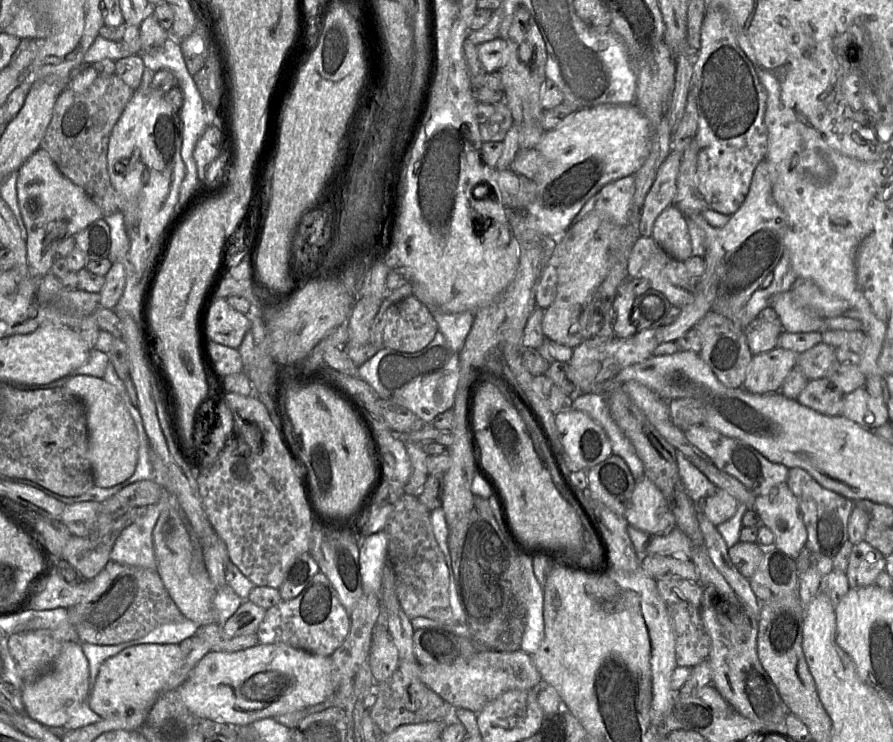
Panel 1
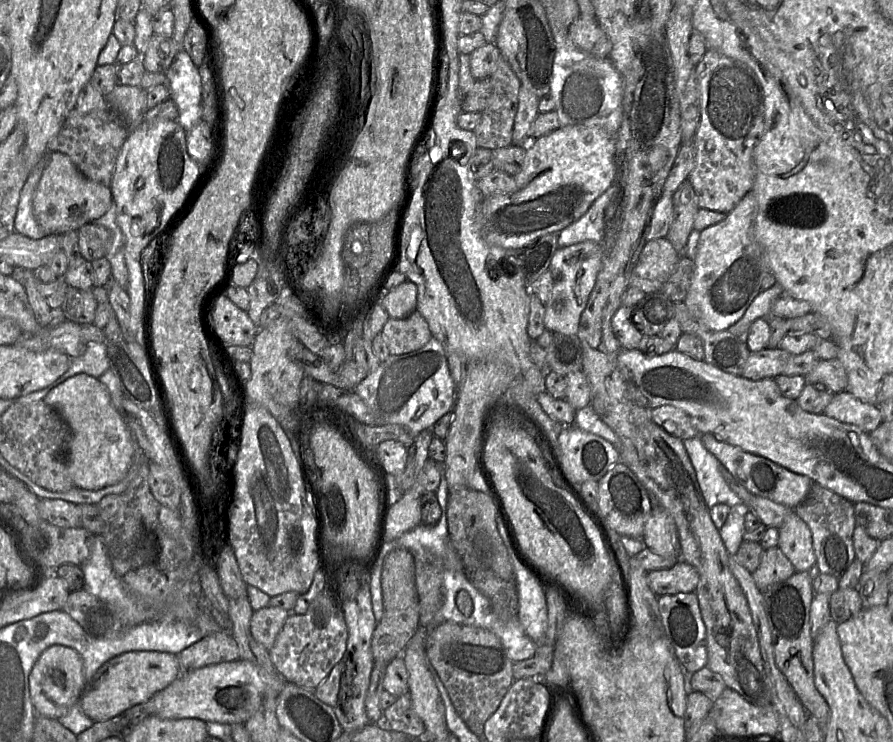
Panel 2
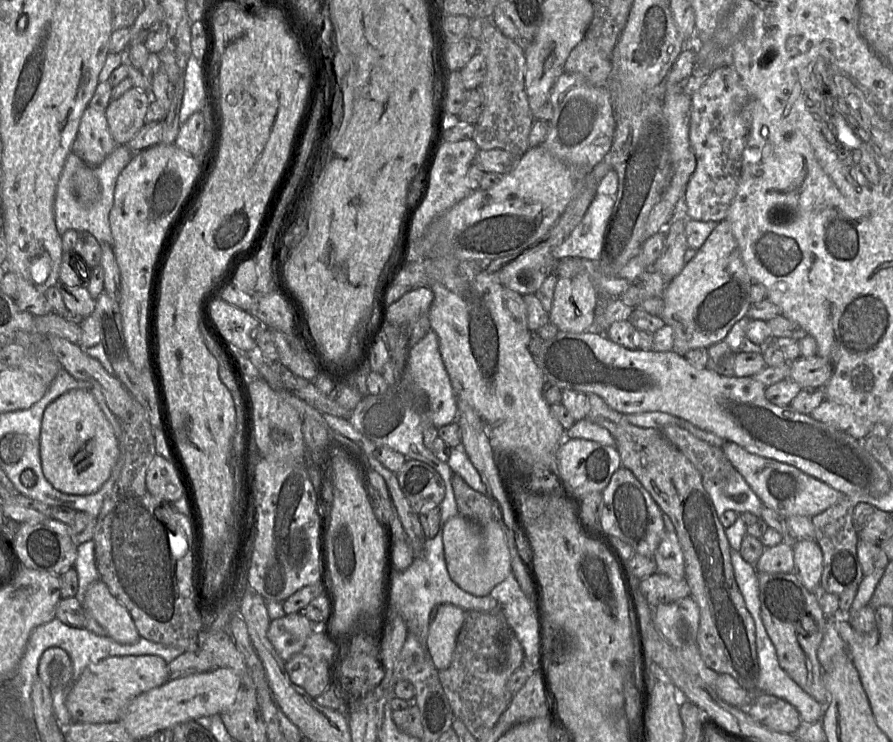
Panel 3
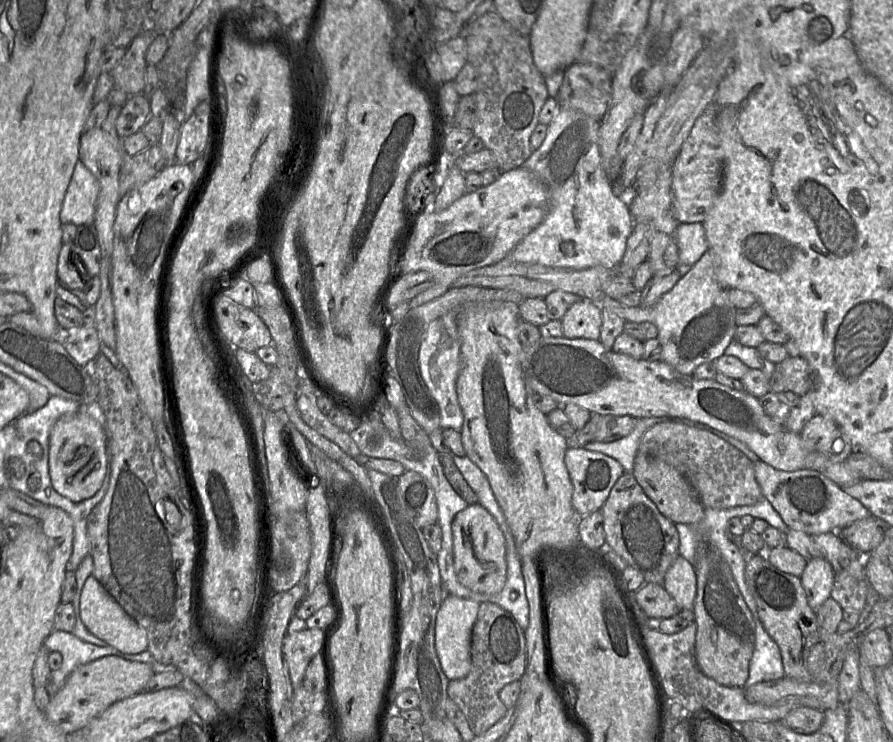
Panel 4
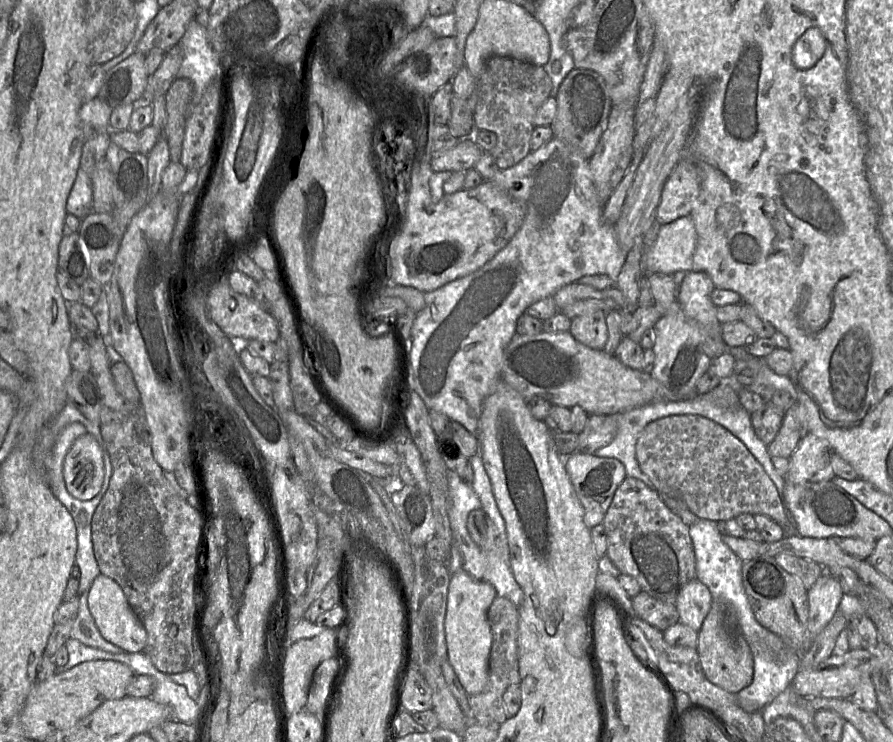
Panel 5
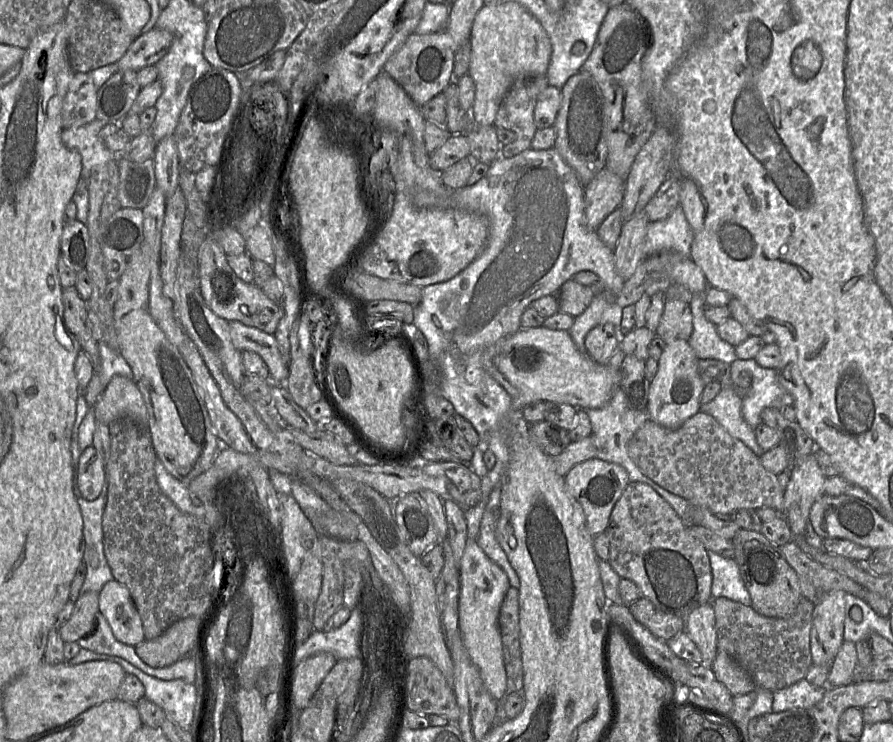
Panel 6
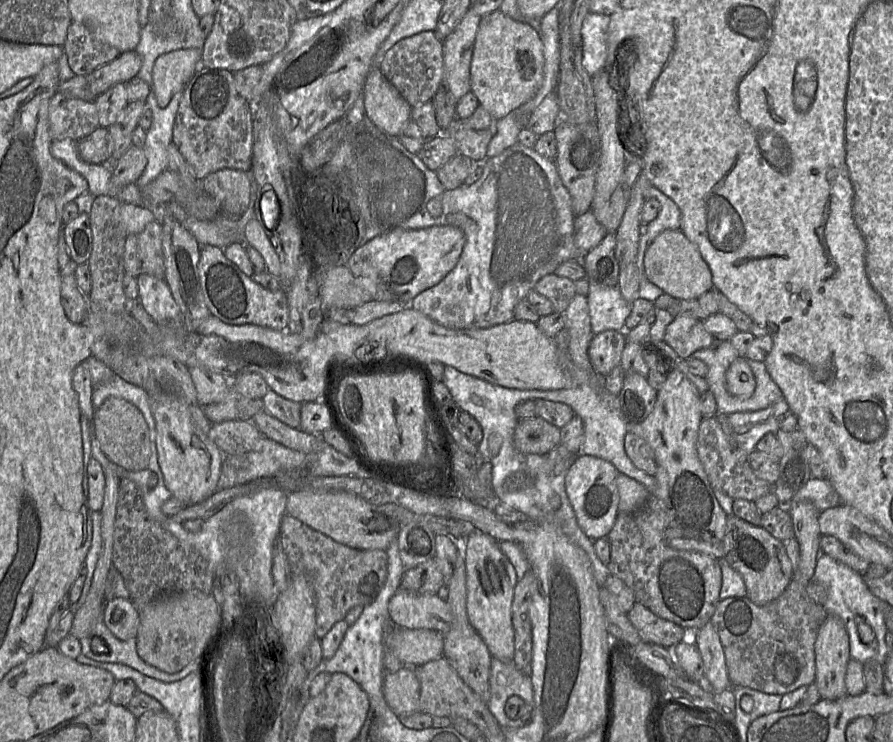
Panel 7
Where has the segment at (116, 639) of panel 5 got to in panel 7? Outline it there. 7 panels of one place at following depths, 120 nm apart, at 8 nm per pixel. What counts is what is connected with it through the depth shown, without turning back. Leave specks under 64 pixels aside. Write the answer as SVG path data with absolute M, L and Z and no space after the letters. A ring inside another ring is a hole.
M115 597L104 605L104 622L119 640L136 638L140 624L138 608L131 599Z

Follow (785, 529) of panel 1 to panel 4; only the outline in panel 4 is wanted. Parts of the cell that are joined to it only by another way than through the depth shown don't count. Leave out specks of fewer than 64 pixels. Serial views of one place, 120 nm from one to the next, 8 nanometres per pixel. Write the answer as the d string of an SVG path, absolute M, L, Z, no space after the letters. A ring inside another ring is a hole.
M825 558L807 559L807 565L800 576L808 604L814 610L831 598L835 573L831 564Z

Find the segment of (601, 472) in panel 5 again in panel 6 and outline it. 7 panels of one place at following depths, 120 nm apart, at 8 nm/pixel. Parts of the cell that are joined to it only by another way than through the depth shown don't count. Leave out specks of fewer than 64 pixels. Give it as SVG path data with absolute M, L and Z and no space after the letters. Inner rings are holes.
M594 457L573 466L564 476L564 480L569 491L583 509L589 532L594 537L605 532L611 512L630 482L625 468Z

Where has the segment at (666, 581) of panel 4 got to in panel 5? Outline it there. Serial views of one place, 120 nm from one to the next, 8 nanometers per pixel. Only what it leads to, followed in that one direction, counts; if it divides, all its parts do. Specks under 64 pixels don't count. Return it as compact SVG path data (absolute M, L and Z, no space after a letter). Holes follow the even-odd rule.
M696 578L679 591L674 605L679 612L680 622L698 632L712 604L709 588Z

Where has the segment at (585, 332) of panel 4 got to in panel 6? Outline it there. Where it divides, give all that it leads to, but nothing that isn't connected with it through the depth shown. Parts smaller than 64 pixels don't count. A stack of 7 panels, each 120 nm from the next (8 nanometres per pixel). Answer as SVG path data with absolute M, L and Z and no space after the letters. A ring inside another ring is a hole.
M609 322L599 323L585 337L589 356L599 364L607 365L619 344L619 334L616 334L614 325Z

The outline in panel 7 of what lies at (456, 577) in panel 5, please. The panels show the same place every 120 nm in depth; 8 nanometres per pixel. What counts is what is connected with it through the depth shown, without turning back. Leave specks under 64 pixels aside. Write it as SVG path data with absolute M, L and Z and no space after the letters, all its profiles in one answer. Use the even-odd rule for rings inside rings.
M475 529L465 540L466 607L470 624L487 645L492 657L512 662L515 632L512 624L512 601L518 582L516 570L501 551L499 542Z

